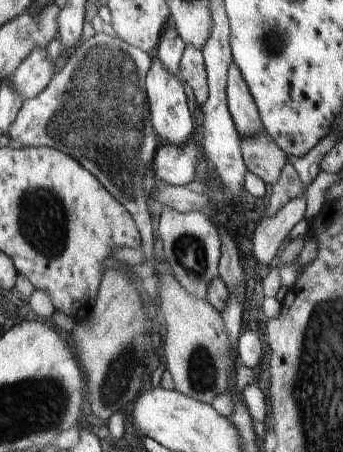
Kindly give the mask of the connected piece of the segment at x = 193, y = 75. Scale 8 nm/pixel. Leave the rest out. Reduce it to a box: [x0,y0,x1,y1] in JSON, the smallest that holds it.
[178,46,209,105]

